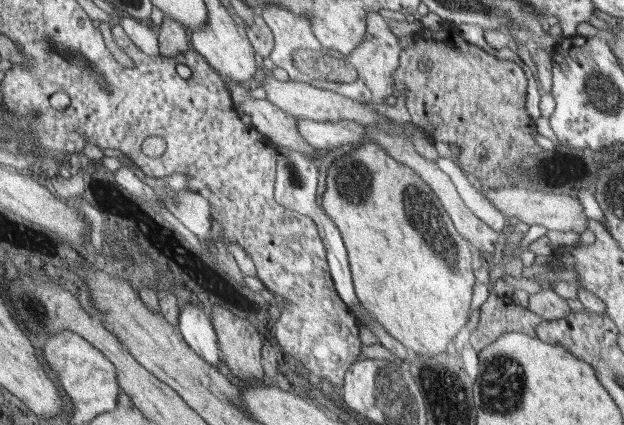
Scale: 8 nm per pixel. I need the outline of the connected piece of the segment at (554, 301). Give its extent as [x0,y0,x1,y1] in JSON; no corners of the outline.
[528,286,572,321]

